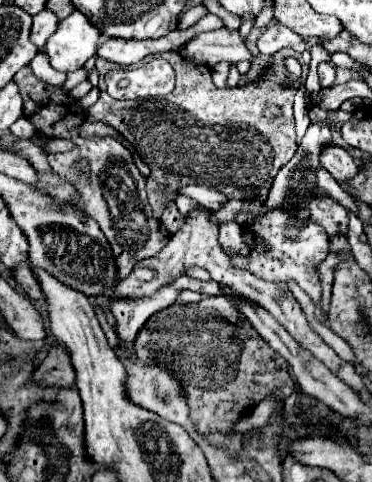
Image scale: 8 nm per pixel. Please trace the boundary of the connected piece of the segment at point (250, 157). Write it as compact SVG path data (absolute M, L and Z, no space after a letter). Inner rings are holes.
M281 50L273 56L273 68L269 68L269 74L265 80L257 84L245 84L237 86L233 90L221 90L213 84L211 80L211 70L207 66L181 58L175 54L175 72L177 72L177 86L171 94L167 94L167 108L147 108L149 104L135 104L135 102L121 102L113 100L107 94L105 88L105 72L115 68L111 62L97 58L97 70L99 70L99 88L101 88L101 98L97 104L91 106L91 116L87 120L101 120L119 130L125 140L129 140L135 150L143 156L145 164L151 168L151 176L147 178L147 194L149 194L149 204L153 208L153 216L161 216L167 200L177 196L177 190L187 184L203 184L203 186L215 186L215 190L223 192L227 198L237 198L237 200L251 200L259 198L261 202L267 198L269 188L283 164L287 164L293 158L293 152L297 150L297 140L295 140L295 120L293 120L293 96L295 96L295 86L283 88L283 60L287 56L299 58L297 52L293 50ZM267 104L277 104L281 106L281 116L275 120L267 120L263 110ZM165 186L167 192L159 194L159 188Z

